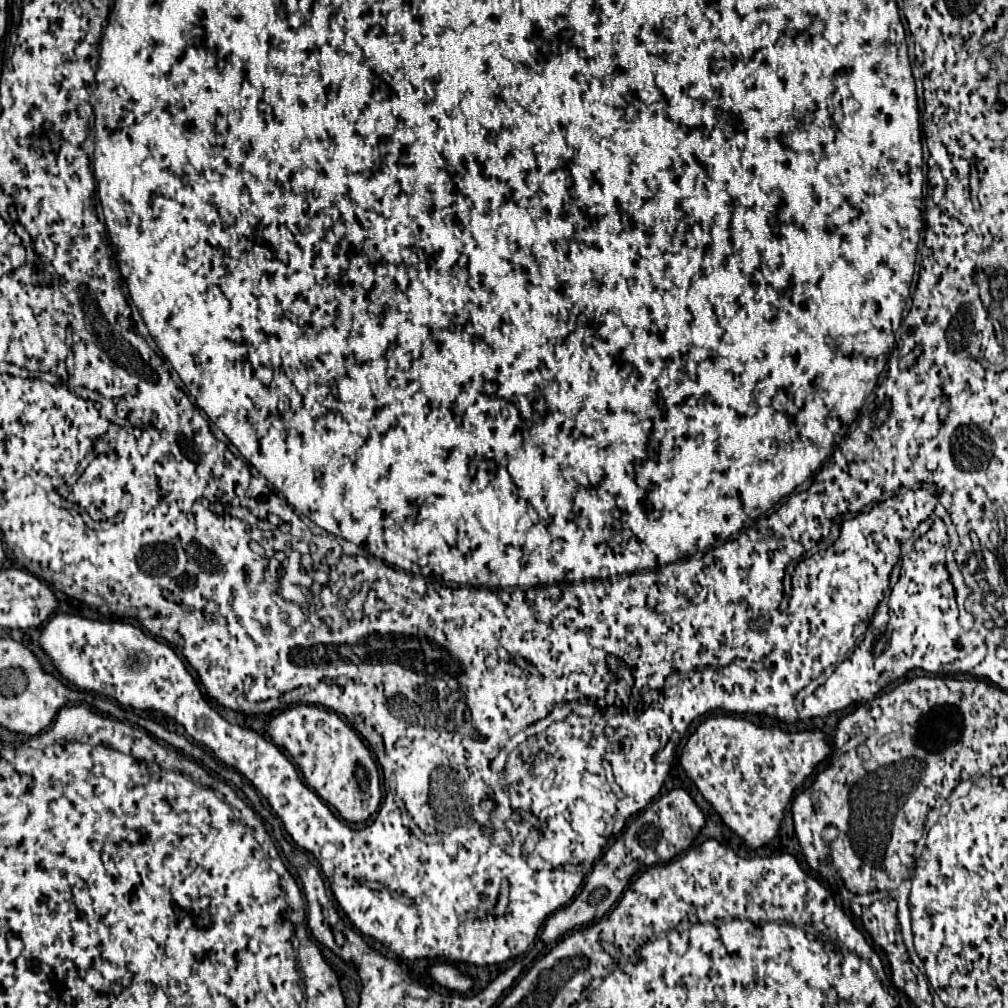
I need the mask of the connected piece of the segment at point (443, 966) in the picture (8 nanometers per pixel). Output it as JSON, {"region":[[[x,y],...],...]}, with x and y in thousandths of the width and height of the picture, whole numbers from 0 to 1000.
{"region":[[[442,954],[431,956],[427,960],[427,966],[435,976],[438,976],[438,978],[442,978],[446,982],[452,982],[452,984],[464,984],[468,980],[468,976],[470,976],[468,970],[460,968],[450,956],[442,956]]]}

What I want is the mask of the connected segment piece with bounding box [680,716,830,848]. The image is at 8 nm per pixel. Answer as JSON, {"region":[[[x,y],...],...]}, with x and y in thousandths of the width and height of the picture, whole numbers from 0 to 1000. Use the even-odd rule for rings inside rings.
{"region":[[[708,710],[700,712],[683,732],[675,758],[696,790],[716,810],[718,817],[736,829],[742,841],[752,841],[770,829],[778,802],[821,746],[817,728],[810,724],[784,728],[770,720],[754,722],[738,712]],[[746,798],[768,798],[768,808],[758,808],[756,802],[748,802]]]}

